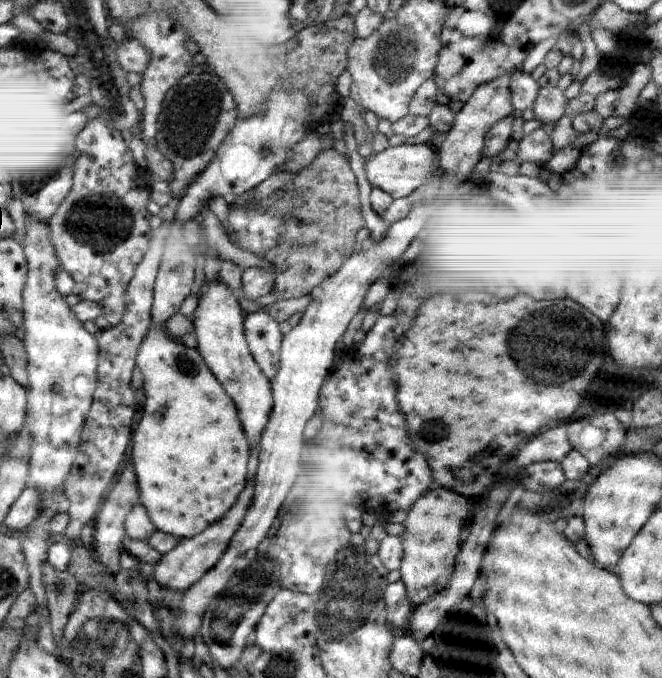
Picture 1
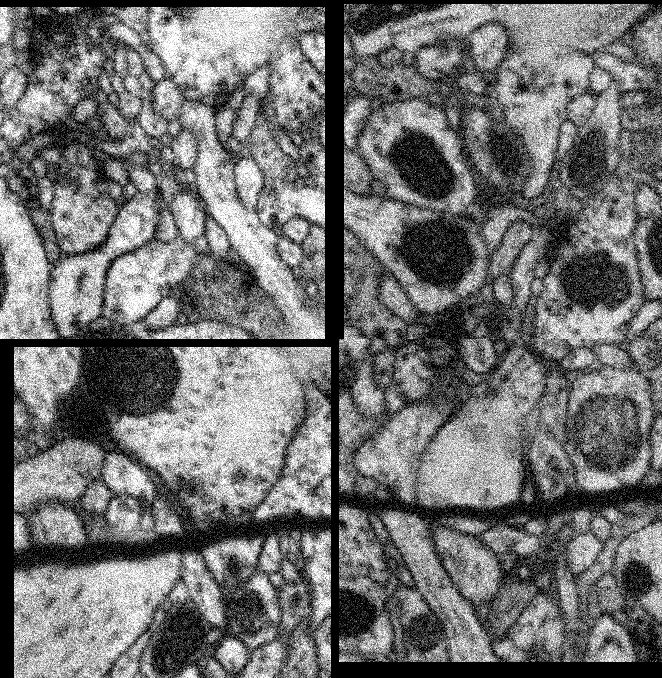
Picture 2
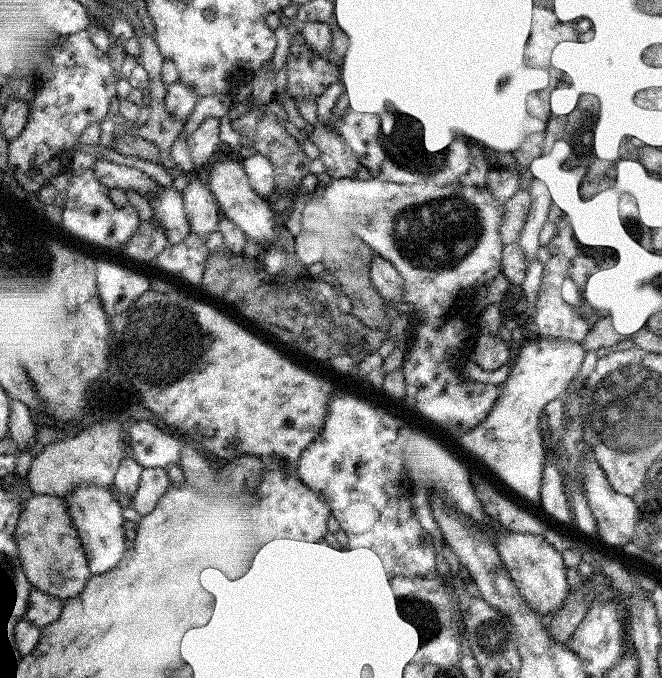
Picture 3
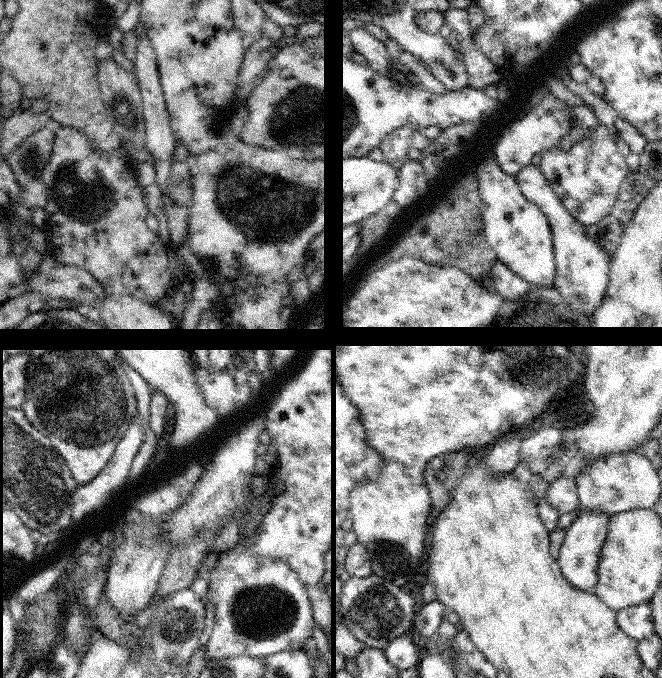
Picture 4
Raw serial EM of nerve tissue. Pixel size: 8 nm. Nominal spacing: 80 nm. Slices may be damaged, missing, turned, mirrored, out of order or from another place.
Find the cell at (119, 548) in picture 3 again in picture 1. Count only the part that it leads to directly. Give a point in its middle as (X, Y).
(619, 503)

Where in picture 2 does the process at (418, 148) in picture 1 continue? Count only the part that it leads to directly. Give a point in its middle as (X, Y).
(436, 261)

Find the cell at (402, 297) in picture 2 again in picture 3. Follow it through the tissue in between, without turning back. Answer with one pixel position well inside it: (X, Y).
(389, 284)

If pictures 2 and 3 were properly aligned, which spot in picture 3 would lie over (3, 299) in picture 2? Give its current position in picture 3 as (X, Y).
(49, 279)

